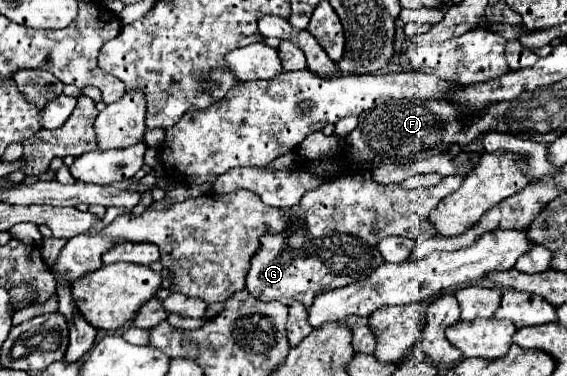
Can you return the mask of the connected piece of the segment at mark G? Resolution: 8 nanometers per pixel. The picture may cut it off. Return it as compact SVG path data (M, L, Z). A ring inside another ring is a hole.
M361 170L361 172L353 172L345 178L337 178L335 182L327 182L327 184L319 186L317 190L311 190L309 194L303 196L303 200L297 206L287 210L291 214L293 222L289 222L289 226L283 230L283 234L263 236L263 240L261 240L263 246L251 260L251 268L247 274L247 290L263 302L279 300L281 304L289 306L291 302L297 300L305 306L311 306L311 302L319 294L319 284L321 284L321 292L327 292L327 290L335 290L335 288L341 288L351 282L359 282L359 280L367 278L383 262L383 256L377 250L377 242L385 236L407 236L417 242L431 238L433 228L427 224L429 212L447 194L455 192L461 186L461 182L463 182L463 176L445 176L437 186L417 188L417 190L407 192L393 184L389 184L389 186L377 184L369 172Z

